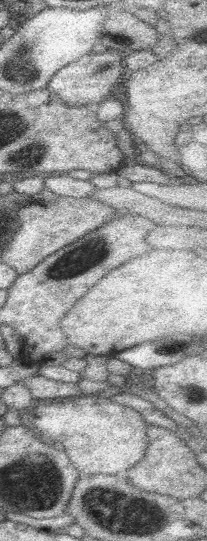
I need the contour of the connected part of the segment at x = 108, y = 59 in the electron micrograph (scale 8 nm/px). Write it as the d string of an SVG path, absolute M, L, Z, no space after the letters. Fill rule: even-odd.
M117 49L107 50L103 54L85 54L77 60L73 60L71 64L62 66L55 76L51 76L49 90L55 92L57 96L61 96L61 100L67 106L103 102L109 96L109 92L115 89L119 78L126 74L124 60L121 56L124 56L124 54Z

